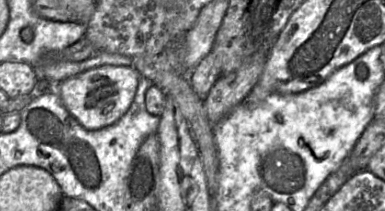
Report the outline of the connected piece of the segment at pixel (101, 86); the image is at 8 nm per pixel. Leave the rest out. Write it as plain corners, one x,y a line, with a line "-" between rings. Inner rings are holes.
104,65
63,80
57,93
66,110
86,129
99,130
116,123
129,109
140,74
132,66

